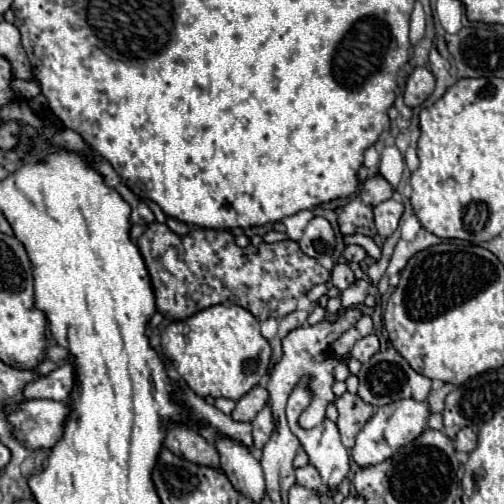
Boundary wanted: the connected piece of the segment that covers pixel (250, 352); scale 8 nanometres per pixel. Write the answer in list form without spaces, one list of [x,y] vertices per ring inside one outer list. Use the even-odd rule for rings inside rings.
[[[211,306],[187,320],[171,322],[161,334],[161,352],[199,396],[239,400],[269,372],[271,346],[259,332],[259,320],[241,306]]]

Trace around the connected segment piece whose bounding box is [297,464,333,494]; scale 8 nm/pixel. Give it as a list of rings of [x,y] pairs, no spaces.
[[[307,464],[303,468],[297,468],[297,484],[305,486],[305,488],[313,488],[317,492],[325,492],[325,494],[333,492],[333,488],[329,488],[321,482],[321,476],[319,476],[317,468],[311,466],[311,464]]]

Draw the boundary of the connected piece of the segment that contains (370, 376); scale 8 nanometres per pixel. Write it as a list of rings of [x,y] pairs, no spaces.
[[[387,348],[387,350],[381,350],[377,352],[375,356],[371,356],[369,362],[365,362],[361,366],[361,372],[357,374],[359,378],[359,396],[373,404],[375,408],[379,406],[385,406],[385,404],[391,404],[395,400],[403,400],[403,398],[415,398],[415,400],[425,400],[429,390],[431,390],[431,380],[419,372],[415,372],[407,360],[395,350],[395,348]]]

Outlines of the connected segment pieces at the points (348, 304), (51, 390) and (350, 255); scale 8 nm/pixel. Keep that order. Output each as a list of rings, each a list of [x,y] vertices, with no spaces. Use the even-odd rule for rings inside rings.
[[[355,280],[349,288],[345,288],[341,292],[341,302],[343,302],[343,308],[353,308],[357,304],[363,304],[365,298],[369,294],[369,282],[367,280]]]
[[[71,362],[63,364],[61,368],[53,370],[51,374],[39,378],[37,382],[31,382],[25,386],[25,398],[49,398],[49,400],[69,400],[71,390],[75,384],[75,366]]]
[[[353,244],[353,246],[345,246],[343,256],[345,256],[347,262],[361,262],[361,260],[367,256],[367,252],[365,252],[361,246]]]

